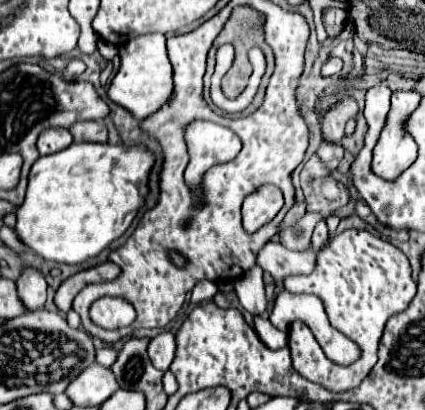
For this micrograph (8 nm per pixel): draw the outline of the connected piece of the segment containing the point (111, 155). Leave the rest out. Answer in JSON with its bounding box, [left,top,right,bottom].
[16,144,156,264]

